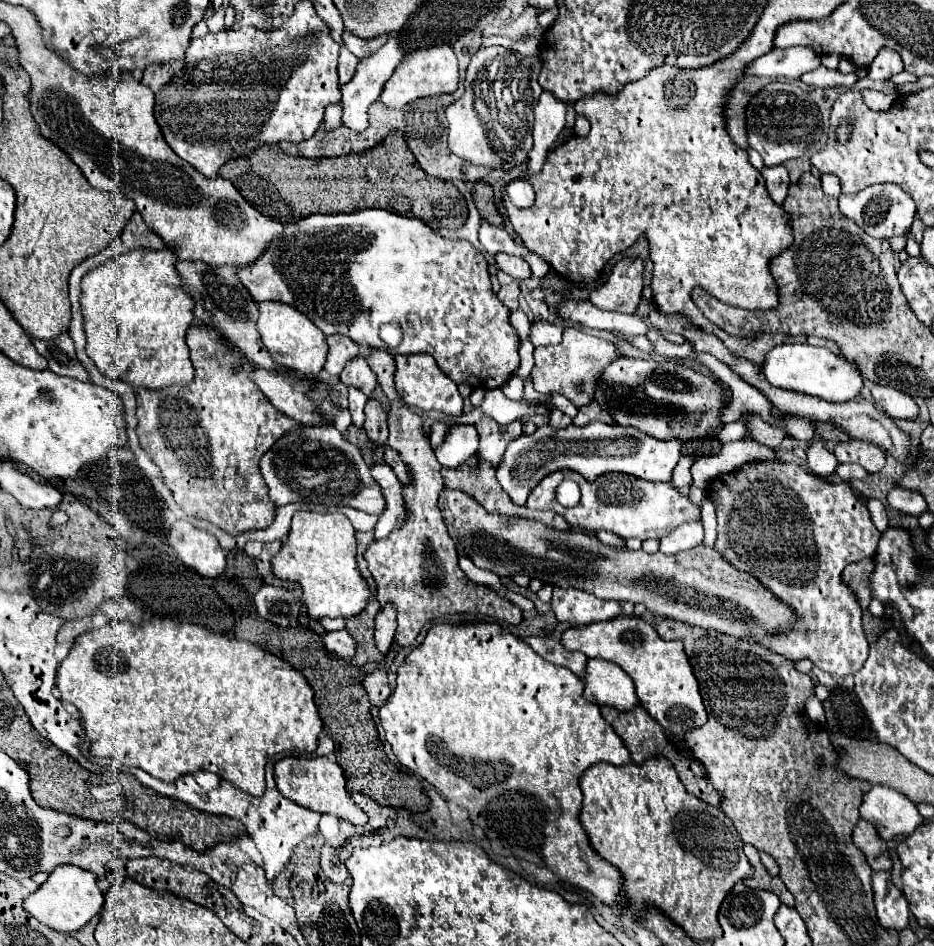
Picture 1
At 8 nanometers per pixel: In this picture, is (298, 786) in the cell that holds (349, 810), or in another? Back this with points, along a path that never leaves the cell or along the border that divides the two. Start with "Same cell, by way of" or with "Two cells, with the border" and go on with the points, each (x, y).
Same cell, by way of (313, 792), (299, 781)

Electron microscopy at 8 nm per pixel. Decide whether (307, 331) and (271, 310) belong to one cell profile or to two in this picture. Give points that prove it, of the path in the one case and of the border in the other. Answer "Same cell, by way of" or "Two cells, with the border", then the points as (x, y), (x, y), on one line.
Same cell, by way of (286, 325)

